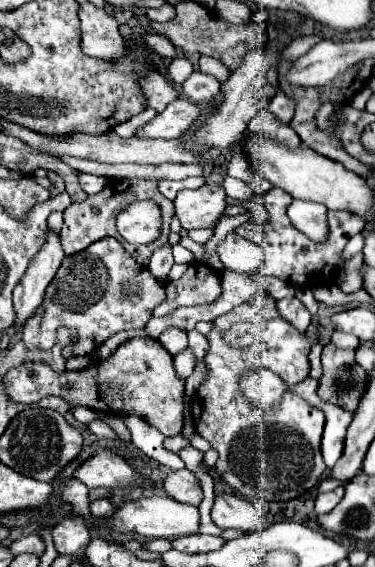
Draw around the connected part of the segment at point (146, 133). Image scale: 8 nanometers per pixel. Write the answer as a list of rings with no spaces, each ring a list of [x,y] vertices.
[[[177,99],[169,103],[161,113],[137,129],[137,139],[177,139],[181,137],[191,123],[201,115],[201,109],[195,103]]]

